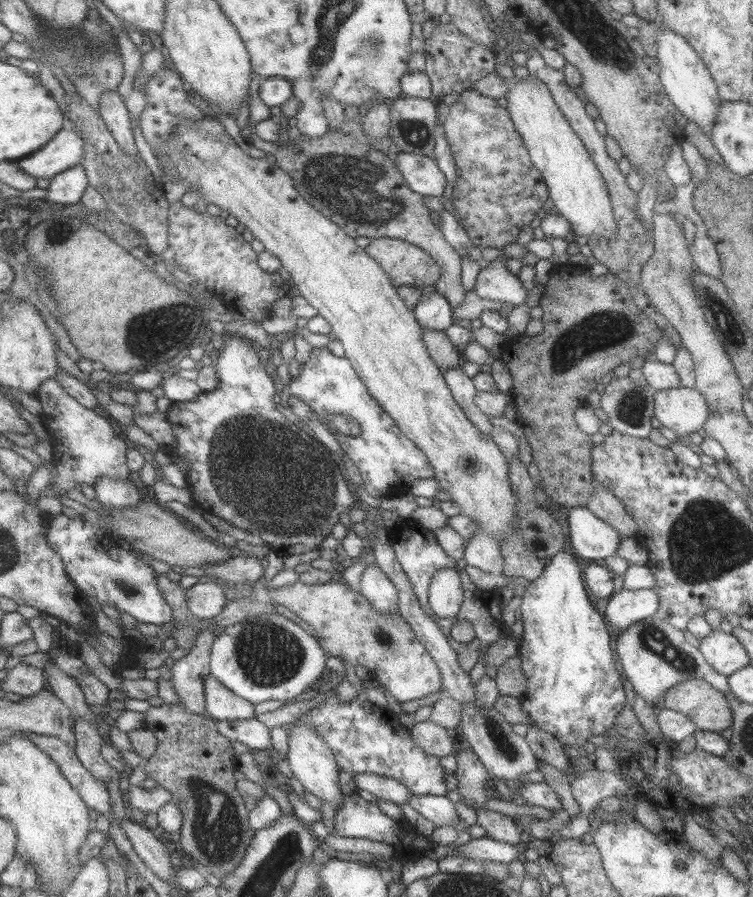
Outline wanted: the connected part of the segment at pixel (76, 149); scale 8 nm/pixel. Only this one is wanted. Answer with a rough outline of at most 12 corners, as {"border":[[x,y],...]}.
{"border":[[68,126],[17,162],[52,179],[85,160],[84,140]]}

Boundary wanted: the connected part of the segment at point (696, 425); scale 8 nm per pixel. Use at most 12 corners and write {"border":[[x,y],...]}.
{"border":[[697,388],[652,392],[654,417],[676,435],[702,428]]}

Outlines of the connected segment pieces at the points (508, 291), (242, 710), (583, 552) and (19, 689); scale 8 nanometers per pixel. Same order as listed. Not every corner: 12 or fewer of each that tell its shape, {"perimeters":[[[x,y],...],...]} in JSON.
{"perimeters":[[[500,255],[480,269],[472,291],[506,308],[526,302],[529,287]],[[215,675],[205,680],[215,720],[255,718],[255,706]],[[569,507],[569,548],[581,560],[615,554],[612,526]],[[19,663],[1,687],[21,697],[48,688],[44,669]]]}

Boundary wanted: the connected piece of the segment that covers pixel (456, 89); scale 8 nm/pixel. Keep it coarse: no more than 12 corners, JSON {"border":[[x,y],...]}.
{"border":[[434,22],[424,73],[434,96],[494,73],[494,54]]}

